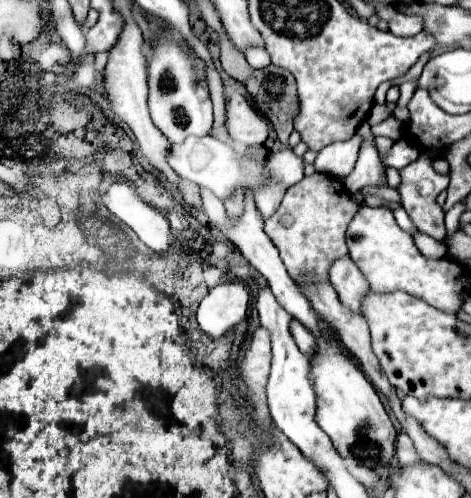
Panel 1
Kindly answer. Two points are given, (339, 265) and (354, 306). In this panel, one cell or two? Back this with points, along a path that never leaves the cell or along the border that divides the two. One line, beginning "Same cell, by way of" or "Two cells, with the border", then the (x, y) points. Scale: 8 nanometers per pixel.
Same cell, by way of (345, 292)

